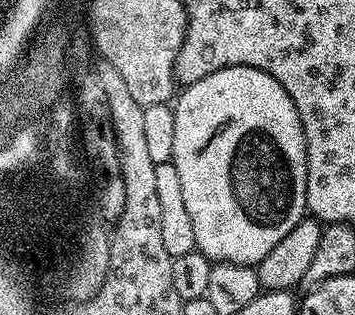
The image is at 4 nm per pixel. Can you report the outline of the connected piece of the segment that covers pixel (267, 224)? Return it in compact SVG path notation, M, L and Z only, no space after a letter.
M242 64L222 68L186 85L173 107L171 163L177 166L181 178L181 194L193 221L196 249L213 262L259 265L265 254L305 219L307 212L307 143L293 98L289 98L281 82Z

